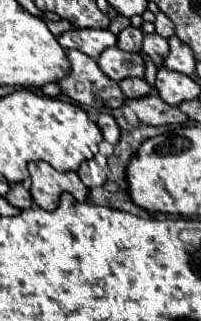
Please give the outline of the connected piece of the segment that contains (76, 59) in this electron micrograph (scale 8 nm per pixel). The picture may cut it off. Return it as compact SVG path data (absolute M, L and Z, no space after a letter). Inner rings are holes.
M67 49L65 51L71 63L71 71L67 77L59 81L59 87L63 95L73 99L75 103L89 105L89 107L121 107L125 101L123 91L119 89L119 83L109 79L91 59L89 55Z

